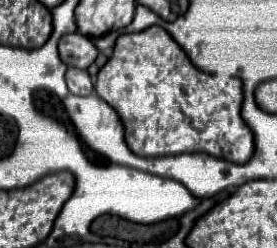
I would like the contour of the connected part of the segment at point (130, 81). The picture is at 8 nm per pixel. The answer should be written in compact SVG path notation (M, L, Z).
M153 25L141 33L123 33L113 49L111 59L97 75L95 91L103 97L121 117L125 125L125 141L135 155L177 155L187 151L209 153L213 157L245 163L255 151L253 133L241 119L243 83L237 77L217 77L199 71L185 51L173 41L173 37L159 25Z

